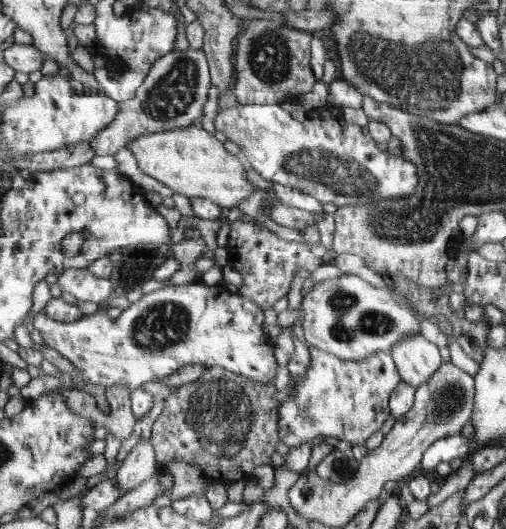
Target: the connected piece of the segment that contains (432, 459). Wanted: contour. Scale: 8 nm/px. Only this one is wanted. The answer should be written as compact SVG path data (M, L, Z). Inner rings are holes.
M454 434L450 437L439 439L424 453L421 465L426 470L435 470L442 461L450 463L450 461L454 461L458 457L466 460L473 452L473 447L471 439L463 437L461 434Z

